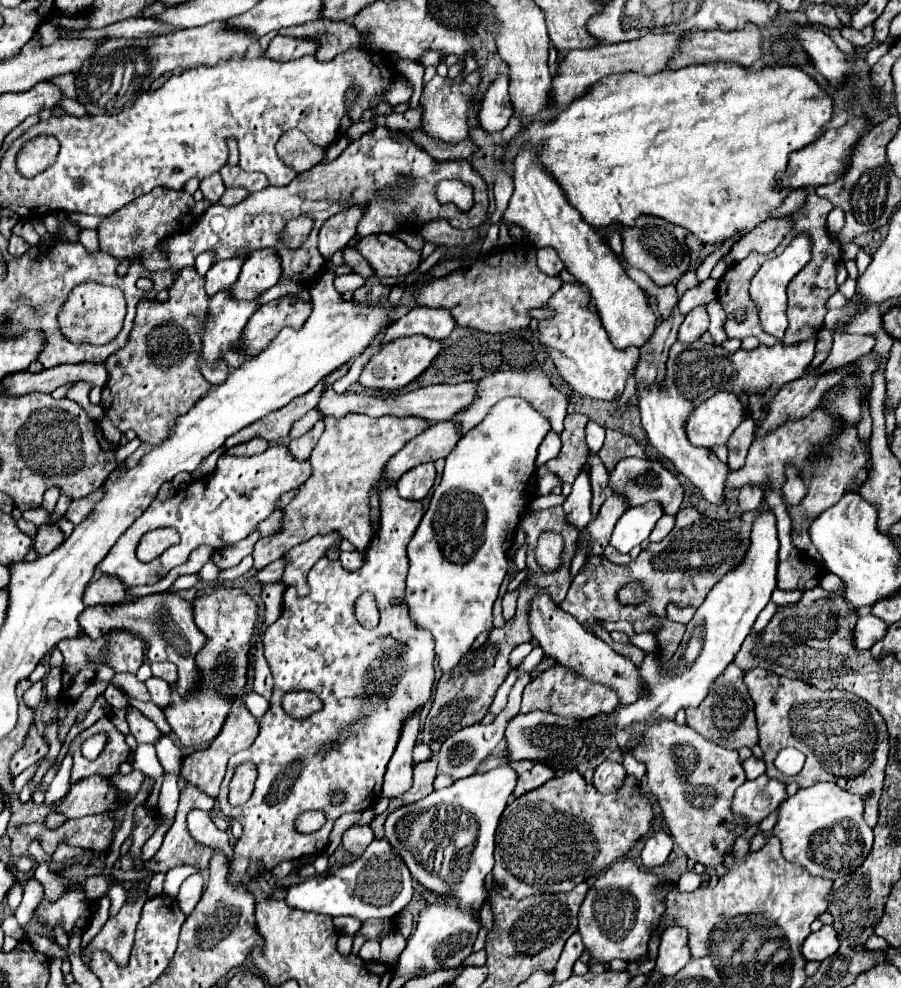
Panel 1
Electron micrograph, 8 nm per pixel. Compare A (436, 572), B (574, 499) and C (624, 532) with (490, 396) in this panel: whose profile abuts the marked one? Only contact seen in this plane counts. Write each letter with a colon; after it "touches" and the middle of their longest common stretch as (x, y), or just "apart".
A: touches (513, 396)
B: apart
C: apart

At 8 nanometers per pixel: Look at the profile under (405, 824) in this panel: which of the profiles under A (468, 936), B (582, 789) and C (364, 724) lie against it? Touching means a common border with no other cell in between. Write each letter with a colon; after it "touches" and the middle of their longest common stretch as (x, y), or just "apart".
A: touches (461, 910)
B: touches (495, 834)
C: apart

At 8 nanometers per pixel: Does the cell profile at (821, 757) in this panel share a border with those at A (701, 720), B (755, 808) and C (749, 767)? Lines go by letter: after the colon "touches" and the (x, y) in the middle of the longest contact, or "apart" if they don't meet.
A: touches (753, 705)
B: touches (775, 778)
C: touches (764, 764)

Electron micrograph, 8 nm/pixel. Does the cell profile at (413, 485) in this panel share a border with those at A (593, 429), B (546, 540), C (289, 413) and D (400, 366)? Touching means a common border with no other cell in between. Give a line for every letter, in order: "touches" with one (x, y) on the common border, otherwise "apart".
A: apart
B: apart
C: apart
D: apart

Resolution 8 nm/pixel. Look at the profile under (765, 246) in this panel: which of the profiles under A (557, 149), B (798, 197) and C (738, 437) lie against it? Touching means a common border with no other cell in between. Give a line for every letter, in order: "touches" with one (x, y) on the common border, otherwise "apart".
A: touches (757, 225)
B: touches (781, 216)
C: apart

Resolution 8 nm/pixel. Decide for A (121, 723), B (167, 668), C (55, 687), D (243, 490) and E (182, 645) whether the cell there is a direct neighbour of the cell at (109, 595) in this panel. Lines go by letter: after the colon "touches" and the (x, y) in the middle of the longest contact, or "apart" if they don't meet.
A: apart
B: apart
C: apart
D: touches (117, 577)
E: touches (105, 603)

